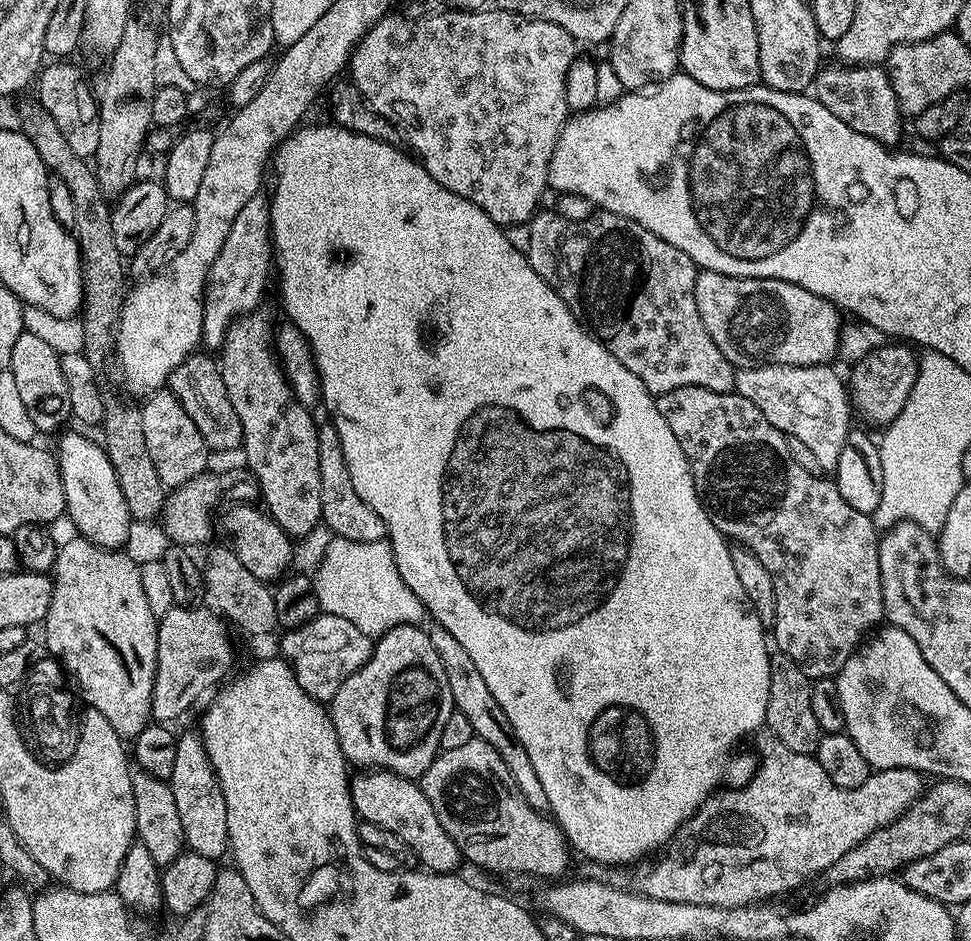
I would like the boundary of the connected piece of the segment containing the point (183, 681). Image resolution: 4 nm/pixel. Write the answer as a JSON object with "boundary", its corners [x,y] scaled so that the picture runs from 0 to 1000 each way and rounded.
{"boundary":[[[178,644],[170,655],[164,656],[161,664],[163,704],[157,734],[158,766],[178,767],[183,764],[209,735],[217,736],[236,717],[239,680],[235,677],[234,666],[236,664],[213,644],[196,647]]]}

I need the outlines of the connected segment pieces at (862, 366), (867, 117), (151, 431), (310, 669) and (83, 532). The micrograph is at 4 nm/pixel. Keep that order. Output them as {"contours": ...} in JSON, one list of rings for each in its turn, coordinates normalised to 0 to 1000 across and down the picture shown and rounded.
{"contours":[[[[911,363],[887,383],[881,384],[876,388],[875,425],[885,445],[887,442],[898,451],[906,451],[905,453],[919,451],[921,444],[929,440],[933,423],[937,423],[937,414],[941,414],[946,388],[944,371],[931,363]]],[[[858,67],[854,72],[853,69],[846,71],[840,78],[840,105],[851,113],[851,117],[855,117],[855,121],[859,121],[859,125],[871,130],[875,138],[884,138],[884,142],[892,142],[892,147],[900,147],[906,153],[926,154],[923,152],[931,140],[933,128],[927,118],[927,109],[913,75],[905,68]]],[[[162,414],[148,427],[144,434],[146,461],[150,461],[150,478],[154,478],[159,499],[163,499],[163,508],[170,520],[182,519],[196,512],[196,508],[207,506],[215,496],[216,478],[210,473],[208,461],[204,461],[204,453],[200,453],[196,440],[187,436],[187,427],[183,427],[176,414]]],[[[331,652],[306,667],[296,668],[288,680],[287,696],[296,701],[307,721],[307,729],[324,744],[340,746],[348,738],[348,729],[360,721],[381,699],[384,677],[373,674],[365,661]]],[[[69,459],[61,464],[62,480],[60,479],[69,552],[74,552],[75,559],[82,564],[79,566],[85,573],[97,576],[103,582],[125,583],[129,581],[137,552],[125,518],[122,516],[117,497],[100,469],[97,471],[90,468],[82,459]]]]}

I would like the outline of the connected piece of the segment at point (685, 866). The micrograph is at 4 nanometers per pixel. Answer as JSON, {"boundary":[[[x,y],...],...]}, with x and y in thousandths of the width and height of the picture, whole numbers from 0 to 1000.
{"boundary":[[[790,776],[784,777],[781,785],[783,785],[783,808],[781,803],[777,812],[777,819],[773,827],[766,833],[758,836],[743,836],[740,840],[734,842],[732,846],[723,850],[717,864],[700,877],[700,880],[693,886],[683,904],[675,911],[677,914],[673,916],[671,922],[667,919],[667,916],[663,916],[654,925],[651,925],[656,925],[656,927],[651,927],[646,931],[646,929],[643,928],[646,926],[628,926],[627,919],[625,918],[611,918],[606,916],[600,919],[602,921],[600,930],[607,935],[625,936],[625,938],[632,940],[633,944],[641,944],[646,940],[650,947],[660,948],[662,952],[668,952],[669,954],[678,954],[682,959],[726,961],[727,963],[739,963],[740,965],[763,965],[769,961],[791,959],[796,954],[803,954],[799,952],[805,951],[806,948],[818,947],[823,939],[830,938],[835,931],[840,931],[843,927],[844,930],[852,928],[853,922],[857,920],[859,916],[863,916],[863,912],[867,912],[867,908],[871,908],[875,903],[883,901],[892,891],[896,891],[896,886],[900,886],[904,882],[917,878],[917,874],[921,874],[929,865],[933,865],[933,861],[940,859],[954,841],[954,832],[952,833],[953,826],[949,824],[949,821],[937,818],[936,816],[908,816],[899,819],[892,827],[892,831],[888,831],[888,835],[884,835],[883,837],[864,837],[863,835],[859,835],[859,831],[855,831],[851,818],[847,818],[847,814],[840,809],[839,802],[831,803],[830,801],[822,801],[818,797],[805,793],[805,789],[799,785],[799,783]]]}

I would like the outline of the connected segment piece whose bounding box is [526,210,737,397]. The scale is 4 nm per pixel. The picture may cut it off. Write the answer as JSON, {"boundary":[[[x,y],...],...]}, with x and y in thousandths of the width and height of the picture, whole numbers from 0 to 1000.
{"boundary":[[[572,223],[560,224],[553,224],[542,239],[542,245],[544,245],[542,271],[546,283],[550,283],[554,292],[574,310],[579,317],[579,321],[583,321],[585,328],[609,350],[614,360],[620,362],[624,368],[624,372],[628,372],[628,376],[632,376],[632,380],[636,380],[636,385],[641,385],[641,389],[645,389],[645,393],[649,393],[649,397],[653,397],[653,402],[657,402],[661,406],[661,410],[665,410],[665,414],[671,418],[673,422],[686,419],[690,414],[698,414],[702,410],[719,410],[736,417],[752,417],[757,413],[759,392],[750,384],[748,376],[744,376],[744,372],[739,372],[739,368],[735,368],[735,359],[731,359],[731,351],[727,351],[727,346],[723,346],[723,338],[719,334],[719,325],[715,321],[715,300],[719,286],[711,273],[702,270],[702,266],[698,266],[698,261],[690,261],[690,257],[678,253],[678,249],[669,249],[669,244],[665,244],[665,240],[661,240],[649,232],[641,232],[631,225],[614,223],[611,224],[608,232],[604,232],[599,236],[587,236],[587,232],[579,232]]]}

